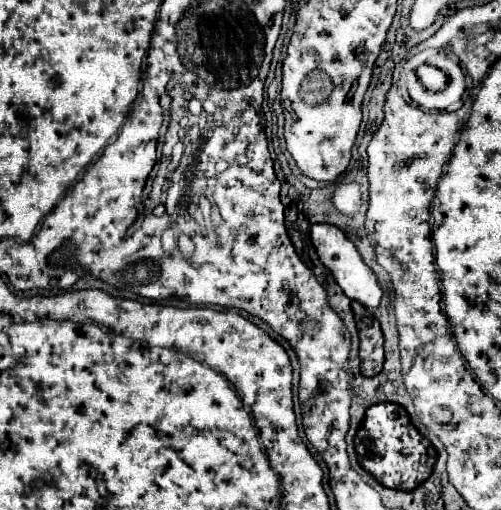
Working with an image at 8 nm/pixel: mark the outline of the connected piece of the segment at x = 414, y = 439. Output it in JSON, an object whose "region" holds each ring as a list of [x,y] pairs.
{"region":[[[391,402],[375,404],[367,410],[355,436],[355,450],[363,470],[393,490],[415,490],[421,486],[431,476],[437,458],[433,444],[411,424],[405,408]]]}

